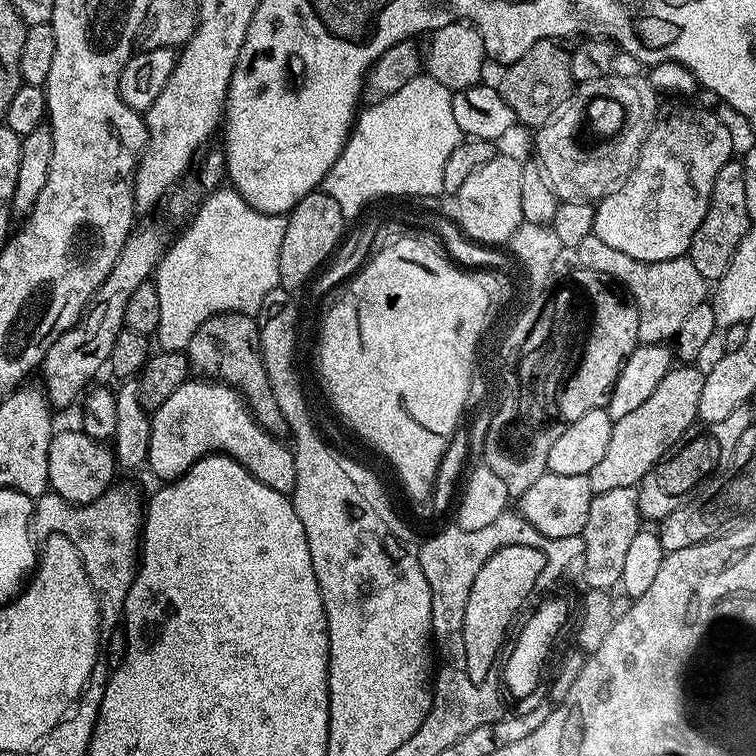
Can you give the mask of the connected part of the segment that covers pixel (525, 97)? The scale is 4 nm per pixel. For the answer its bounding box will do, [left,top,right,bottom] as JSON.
[498,40,574,130]

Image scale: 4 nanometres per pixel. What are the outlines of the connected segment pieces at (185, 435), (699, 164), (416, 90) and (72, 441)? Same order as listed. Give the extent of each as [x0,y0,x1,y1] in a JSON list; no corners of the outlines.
[[146,378,294,497],[592,106,734,262],[322,74,462,217],[47,428,118,504]]

